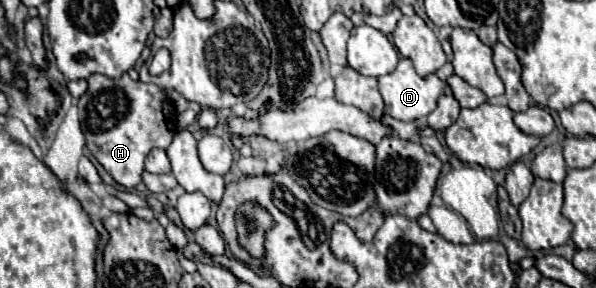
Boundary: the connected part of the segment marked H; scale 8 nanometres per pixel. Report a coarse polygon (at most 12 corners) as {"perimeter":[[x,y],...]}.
{"perimeter":[[91,74],[87,148],[117,184],[141,182],[175,124],[155,84]]}

